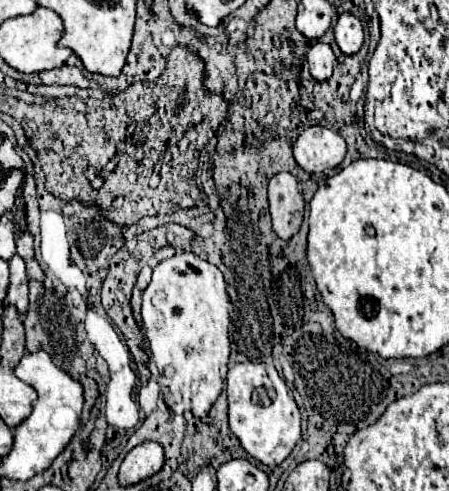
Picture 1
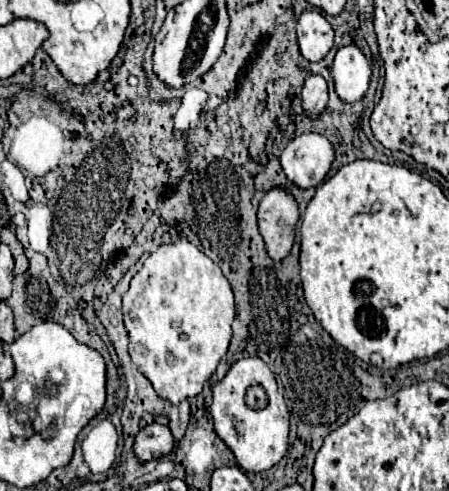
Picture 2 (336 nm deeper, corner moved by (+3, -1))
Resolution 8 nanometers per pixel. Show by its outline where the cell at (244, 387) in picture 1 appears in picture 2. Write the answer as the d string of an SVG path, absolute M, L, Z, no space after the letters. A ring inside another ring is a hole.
M260 358L236 360L230 366L230 370L226 372L226 376L216 386L212 386L212 396L214 396L214 400L210 406L210 414L214 420L216 434L232 450L240 468L244 468L246 472L264 472L264 470L270 470L274 464L278 464L284 458L284 454L288 450L290 412L284 402L284 396L278 392L276 378L274 378L272 370Z

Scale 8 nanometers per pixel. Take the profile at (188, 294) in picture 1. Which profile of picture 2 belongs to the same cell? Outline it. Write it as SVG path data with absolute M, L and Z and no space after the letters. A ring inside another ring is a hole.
M176 240L152 252L142 270L132 278L124 302L124 324L130 336L130 356L138 370L152 382L156 394L172 404L194 398L202 392L204 382L216 372L220 358L228 352L232 322L236 314L234 294L222 270L188 240Z

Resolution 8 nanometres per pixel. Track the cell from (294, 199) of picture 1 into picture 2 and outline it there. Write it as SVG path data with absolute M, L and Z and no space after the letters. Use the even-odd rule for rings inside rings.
M272 188L260 200L258 226L272 260L278 262L290 254L298 218L298 202L284 188Z

